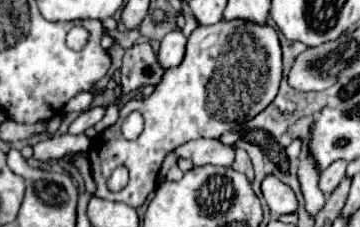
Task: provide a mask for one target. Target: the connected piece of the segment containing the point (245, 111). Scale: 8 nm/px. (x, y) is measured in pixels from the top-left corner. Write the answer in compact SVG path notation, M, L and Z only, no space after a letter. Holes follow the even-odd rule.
M231 19L225 21L225 47L223 35L221 39L217 31L213 31L213 35L213 43L209 43L207 39L211 39L211 29L197 29L189 37L181 65L165 73L153 95L149 99L127 101L119 109L117 123L93 139L89 163L97 183L97 195L101 199L123 201L131 207L139 207L147 195L155 191L159 167L167 153L187 141L199 137L217 139L225 131L239 129L275 99L283 73L277 31L267 23L259 25L247 23L245 19ZM131 111L139 111L145 121L143 133L133 141L125 139L121 133L121 123ZM121 165L129 171L129 183L119 193L113 193L107 189L107 179Z

